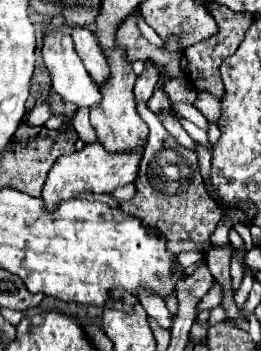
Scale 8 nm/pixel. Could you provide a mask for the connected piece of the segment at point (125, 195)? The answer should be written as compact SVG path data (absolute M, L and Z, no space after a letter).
M128 183L128 185L124 185L124 187L120 187L118 191L112 193L112 197L116 199L118 205L124 203L124 201L128 201L128 199L132 199L134 195L136 195L136 183Z

